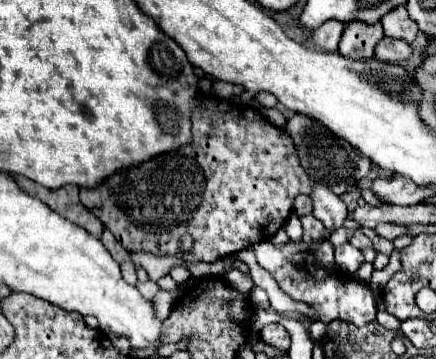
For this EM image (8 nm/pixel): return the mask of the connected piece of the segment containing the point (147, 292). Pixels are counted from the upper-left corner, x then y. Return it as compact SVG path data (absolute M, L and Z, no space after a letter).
M148 280L148 282L138 282L136 288L138 288L138 292L140 292L146 300L152 300L152 298L158 294L158 284L152 282L152 280Z

